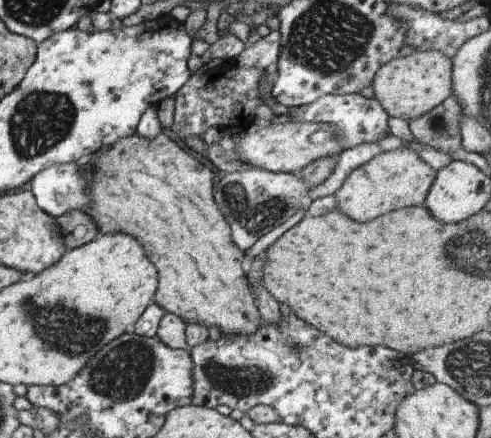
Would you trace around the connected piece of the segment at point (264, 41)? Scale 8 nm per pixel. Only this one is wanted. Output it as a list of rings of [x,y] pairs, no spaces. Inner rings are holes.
[[[271,30],[265,37],[259,37],[251,47],[244,50],[235,59],[240,67],[257,67],[267,69],[269,65],[275,65],[281,51],[281,36],[279,30]]]

